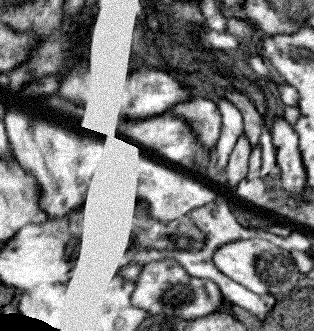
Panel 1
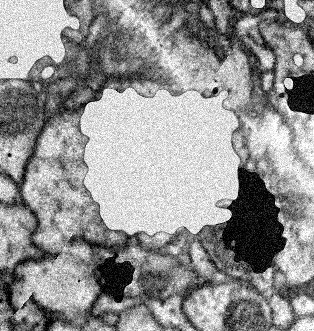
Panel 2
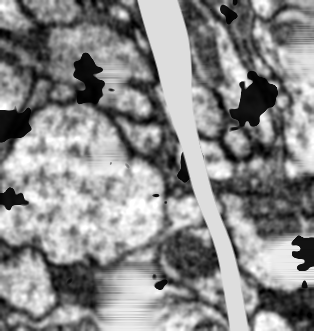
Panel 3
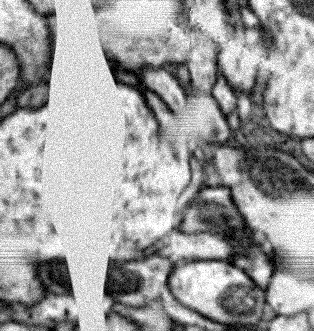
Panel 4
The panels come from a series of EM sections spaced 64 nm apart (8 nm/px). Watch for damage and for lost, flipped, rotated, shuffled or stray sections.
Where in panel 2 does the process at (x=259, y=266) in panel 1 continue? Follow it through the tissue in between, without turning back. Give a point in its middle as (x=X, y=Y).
(x=235, y=315)

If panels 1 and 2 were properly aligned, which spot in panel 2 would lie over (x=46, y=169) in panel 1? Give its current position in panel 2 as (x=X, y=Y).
(x=50, y=217)

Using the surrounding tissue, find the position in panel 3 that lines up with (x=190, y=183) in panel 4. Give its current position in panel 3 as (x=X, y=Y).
(x=167, y=225)

